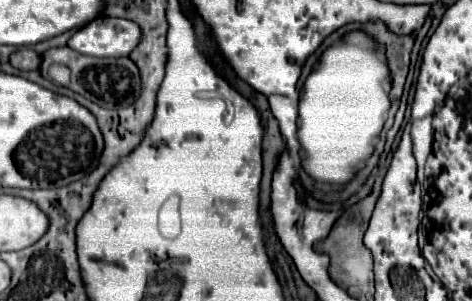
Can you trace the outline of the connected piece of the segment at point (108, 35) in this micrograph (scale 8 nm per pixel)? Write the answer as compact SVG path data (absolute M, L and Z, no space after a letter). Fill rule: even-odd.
M99 16L79 28L67 42L79 54L87 56L129 56L139 40L139 28L131 20Z

